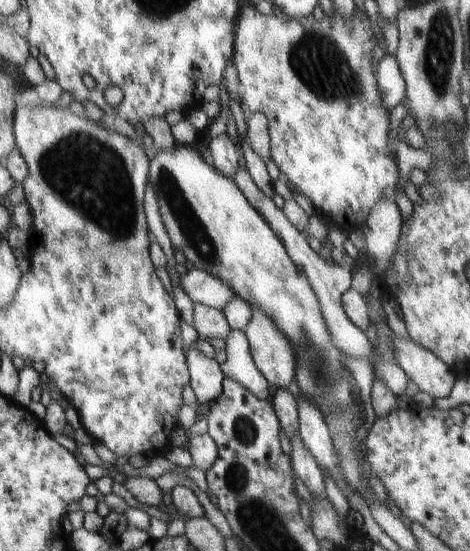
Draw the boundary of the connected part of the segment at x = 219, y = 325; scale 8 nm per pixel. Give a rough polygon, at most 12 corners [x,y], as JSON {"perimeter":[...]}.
{"perimeter":[[194,304],[199,339],[222,339],[231,328],[222,313]]}

